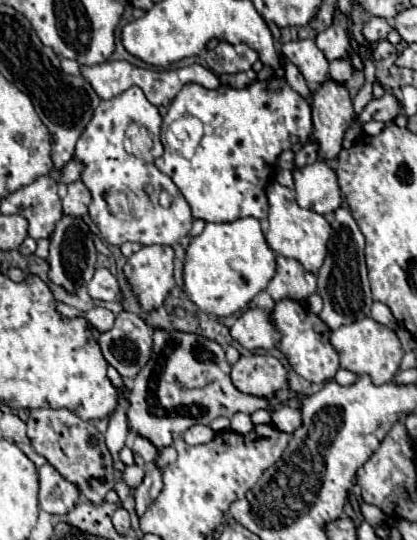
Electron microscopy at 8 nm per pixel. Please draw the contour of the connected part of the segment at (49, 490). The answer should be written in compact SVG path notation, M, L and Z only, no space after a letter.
M45 463L39 469L39 507L53 515L69 513L79 499L77 485L69 483L57 469Z

